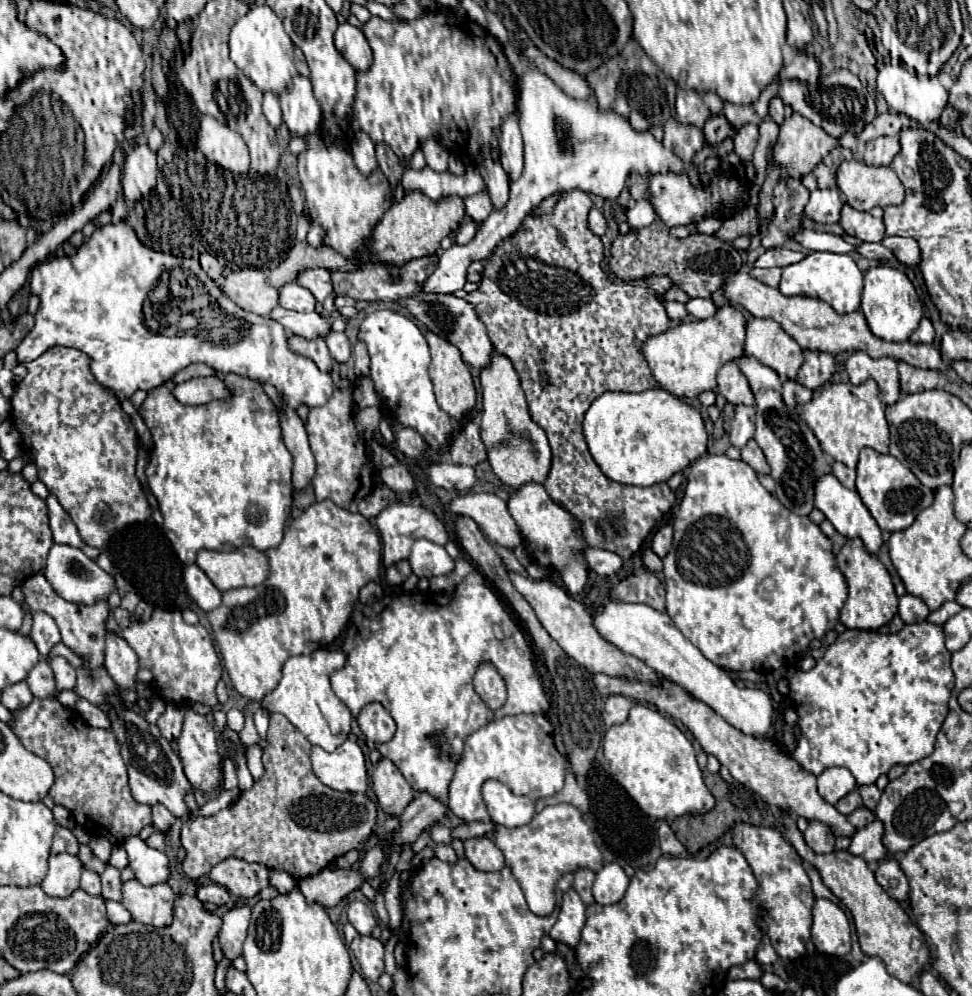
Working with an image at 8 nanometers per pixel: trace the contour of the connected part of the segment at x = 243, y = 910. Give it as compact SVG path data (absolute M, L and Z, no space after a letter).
M236 906L224 914L224 924L220 930L220 946L228 960L242 954L242 944L246 940L246 930L250 922L250 906Z

